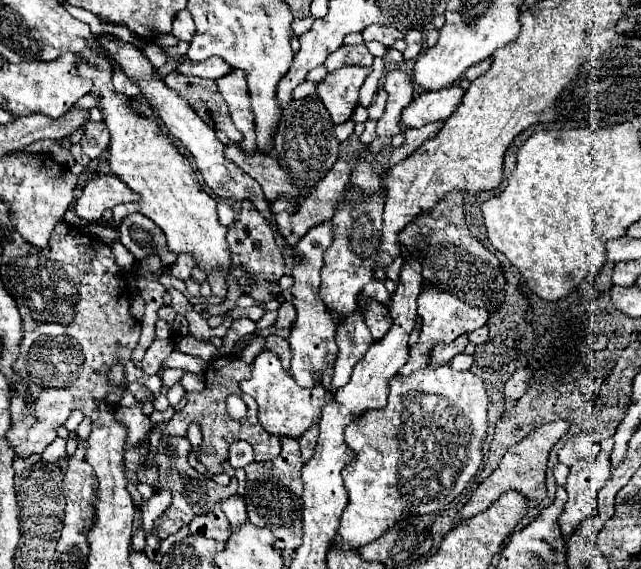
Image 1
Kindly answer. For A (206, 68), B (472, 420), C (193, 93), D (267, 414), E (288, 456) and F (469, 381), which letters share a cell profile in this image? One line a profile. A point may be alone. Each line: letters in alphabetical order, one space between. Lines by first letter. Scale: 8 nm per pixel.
A
B F
C
D
E

